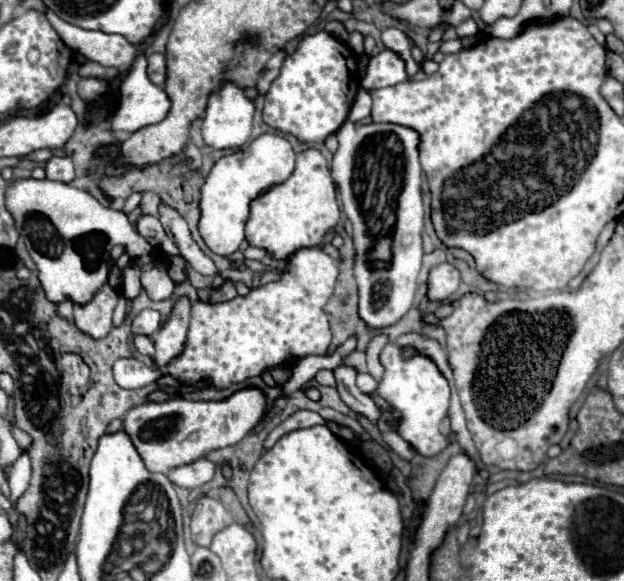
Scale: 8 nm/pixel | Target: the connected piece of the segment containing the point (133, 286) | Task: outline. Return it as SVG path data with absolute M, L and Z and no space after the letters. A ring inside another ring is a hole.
M130 262L126 268L124 268L124 284L122 284L122 294L126 300L134 300L142 290L142 284L140 284L140 266Z

